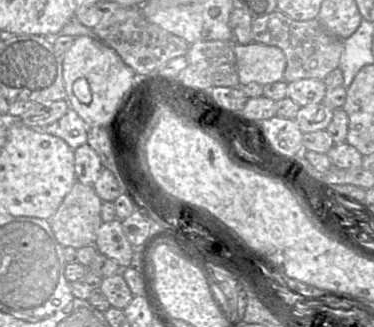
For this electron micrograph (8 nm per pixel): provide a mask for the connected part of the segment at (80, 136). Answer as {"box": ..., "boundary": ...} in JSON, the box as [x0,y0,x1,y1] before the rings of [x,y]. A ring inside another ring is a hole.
{"box":[30,108,88,150],"boundary":[[[69,108],[64,116],[50,125],[30,128],[61,138],[73,150],[87,143],[88,127],[72,108]]]}

